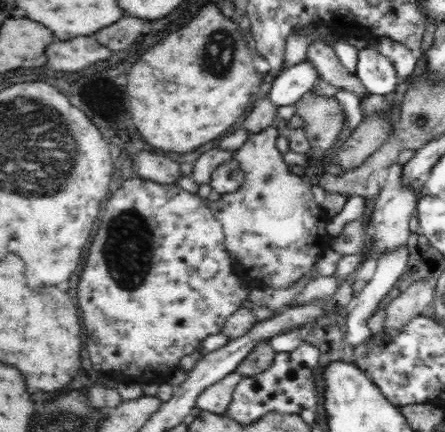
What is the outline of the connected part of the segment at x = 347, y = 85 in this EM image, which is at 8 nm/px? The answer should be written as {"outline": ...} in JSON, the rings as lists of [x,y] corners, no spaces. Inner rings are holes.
{"outline":[[[320,41],[314,43],[308,47],[307,58],[314,63],[319,76],[338,90],[351,92],[358,98],[359,102],[370,95],[359,78],[346,70],[337,57],[336,51],[330,45],[320,43]]]}

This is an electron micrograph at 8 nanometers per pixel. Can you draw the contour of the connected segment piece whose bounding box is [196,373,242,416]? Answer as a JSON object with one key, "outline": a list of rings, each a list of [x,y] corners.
{"outline":[[[232,373],[215,382],[198,396],[196,407],[202,409],[202,411],[226,416],[235,386],[240,378],[242,378],[240,374]]]}

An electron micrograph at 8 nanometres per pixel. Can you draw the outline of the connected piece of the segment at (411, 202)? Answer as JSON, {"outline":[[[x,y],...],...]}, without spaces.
{"outline":[[[398,162],[388,167],[386,172],[390,172],[390,174],[388,174],[388,180],[374,203],[374,214],[372,214],[372,226],[376,230],[372,250],[376,254],[391,253],[392,250],[399,249],[400,246],[407,246],[408,236],[411,234],[408,223],[412,216],[417,216],[417,198],[421,188],[421,185],[418,184],[405,184],[403,166]]]}

